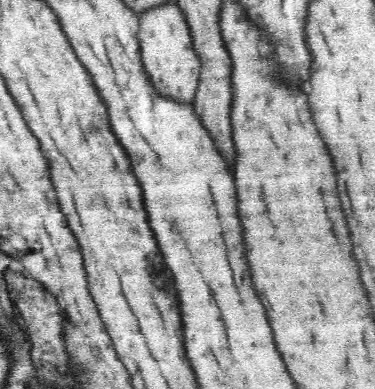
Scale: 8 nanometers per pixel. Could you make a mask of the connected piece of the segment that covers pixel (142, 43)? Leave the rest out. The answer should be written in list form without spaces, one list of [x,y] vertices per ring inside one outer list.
[[[176,3],[154,8],[139,17],[139,55],[142,72],[158,96],[193,106],[200,86],[202,61],[193,47],[193,38]]]

